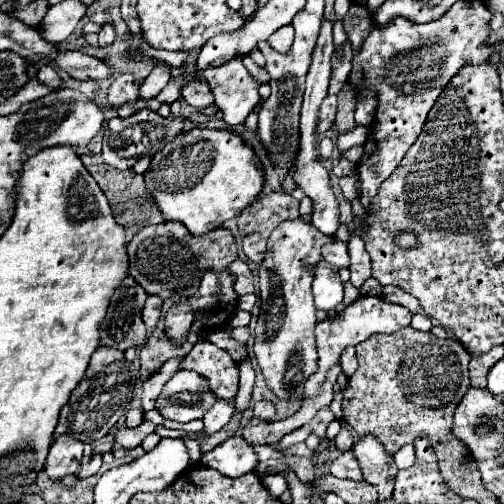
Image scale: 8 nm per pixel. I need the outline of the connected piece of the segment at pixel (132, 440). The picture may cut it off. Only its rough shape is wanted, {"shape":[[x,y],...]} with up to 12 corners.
{"shape":[[151,420],[137,428],[121,428],[115,440],[123,448],[135,448],[155,430]]}

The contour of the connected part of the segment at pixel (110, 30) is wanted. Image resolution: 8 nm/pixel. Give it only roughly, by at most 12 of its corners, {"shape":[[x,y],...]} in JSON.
{"shape":[[111,20],[103,22],[99,30],[99,46],[113,44],[115,26]]}

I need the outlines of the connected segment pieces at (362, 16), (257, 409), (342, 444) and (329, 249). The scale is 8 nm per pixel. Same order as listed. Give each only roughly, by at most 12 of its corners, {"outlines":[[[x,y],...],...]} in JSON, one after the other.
{"outlines":[[[353,4],[345,32],[353,52],[371,34],[373,18]],[[261,400],[253,406],[259,420],[271,422],[275,416],[275,404]],[[341,428],[333,440],[337,450],[351,450],[355,436]],[[345,242],[323,246],[323,258],[333,268],[349,268]]]}

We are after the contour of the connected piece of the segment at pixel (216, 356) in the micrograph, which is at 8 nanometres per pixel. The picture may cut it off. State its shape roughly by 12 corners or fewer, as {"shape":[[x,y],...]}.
{"shape":[[199,340],[181,362],[233,402],[239,368],[227,350]]}

